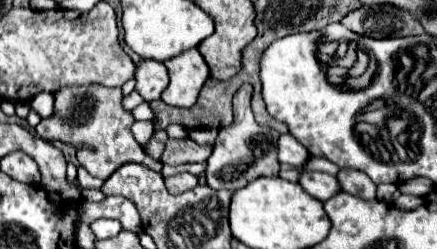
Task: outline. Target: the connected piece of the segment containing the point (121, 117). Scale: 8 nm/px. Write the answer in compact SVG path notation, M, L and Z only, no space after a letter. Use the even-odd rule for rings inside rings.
M67 85L61 87L55 95L53 115L47 119L41 119L41 123L35 127L37 135L45 141L61 141L67 145L77 147L79 151L79 163L85 167L93 177L109 179L115 169L119 169L125 163L141 163L153 171L161 171L163 163L151 159L135 141L131 133L131 125L135 121L131 111L125 111L121 101L121 89L111 89L105 85Z

